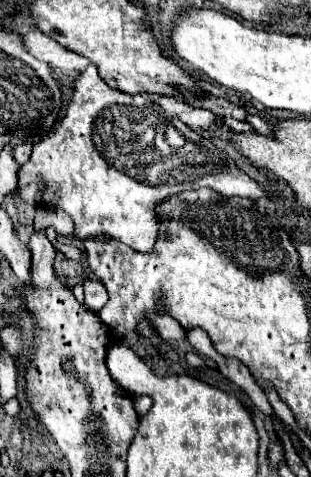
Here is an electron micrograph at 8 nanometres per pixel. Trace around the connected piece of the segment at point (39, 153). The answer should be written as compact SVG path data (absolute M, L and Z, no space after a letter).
M92 64L76 78L76 82L74 82L74 98L72 98L72 102L70 102L68 108L66 108L66 116L62 116L62 120L52 128L52 132L50 132L50 136L48 136L46 140L42 140L40 144L34 146L30 160L18 168L18 194L20 194L20 198L22 198L24 202L28 202L28 204L38 204L38 206L42 206L42 204L48 204L48 206L54 206L54 204L56 204L56 206L60 206L60 208L62 208L66 214L70 214L70 218L74 220L74 226L76 226L74 234L76 234L76 238L80 238L80 240L84 240L84 238L88 238L88 236L100 236L100 234L102 234L102 236L116 238L116 240L128 244L130 248L134 248L134 250L138 250L138 252L150 252L150 250L154 248L154 242L156 242L156 236L158 236L158 218L156 218L156 214L154 214L154 204L160 204L164 198L168 198L168 196L172 196L172 194L178 194L178 192L184 192L184 190L196 190L196 188L202 188L202 186L212 188L212 190L216 190L216 192L220 192L220 194L226 194L226 196L242 196L242 198L250 198L250 200L260 200L260 198L268 198L268 196L270 196L270 194L264 192L254 180L250 180L250 178L234 164L234 160L230 160L230 158L226 156L226 152L218 150L210 140L206 140L206 138L202 138L200 134L196 134L194 130L190 130L190 128L188 128L184 122L180 122L178 118L168 118L168 116L164 114L164 110L160 110L160 106L156 106L154 102L150 102L150 96L148 96L148 94L124 94L124 92L120 92L120 90L116 90L116 88L110 88L110 86L98 76L96 66L92 66Z

